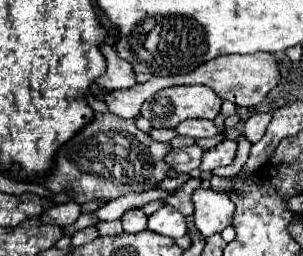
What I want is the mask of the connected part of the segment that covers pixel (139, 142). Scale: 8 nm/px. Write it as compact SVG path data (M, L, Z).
M111 112L105 114L95 114L93 124L85 126L79 134L75 134L55 156L55 170L43 180L43 186L49 188L53 194L67 194L73 202L77 204L87 204L87 202L103 202L107 204L109 200L115 200L123 194L129 192L145 192L151 188L157 188L161 180L169 176L173 170L167 162L165 156L171 152L171 144L161 144L155 142L149 134L141 132L135 124L135 118L123 120Z

